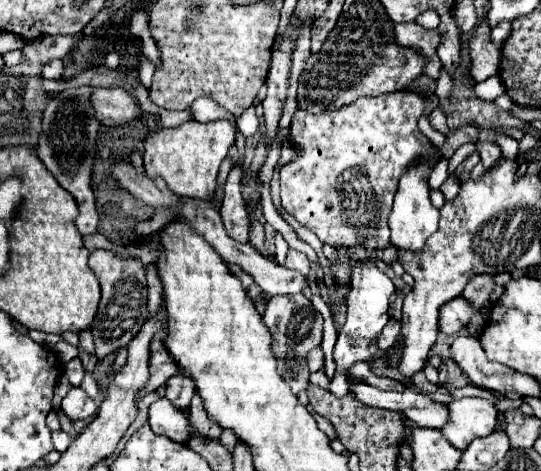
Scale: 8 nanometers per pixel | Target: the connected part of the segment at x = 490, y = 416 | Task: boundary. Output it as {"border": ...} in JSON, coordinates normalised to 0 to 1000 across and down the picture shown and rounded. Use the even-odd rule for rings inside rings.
{"border":[[[850,845],[832,854],[828,866],[832,896],[817,917],[850,955],[861,955],[876,930],[902,926],[917,904],[921,870],[895,845]]]}

